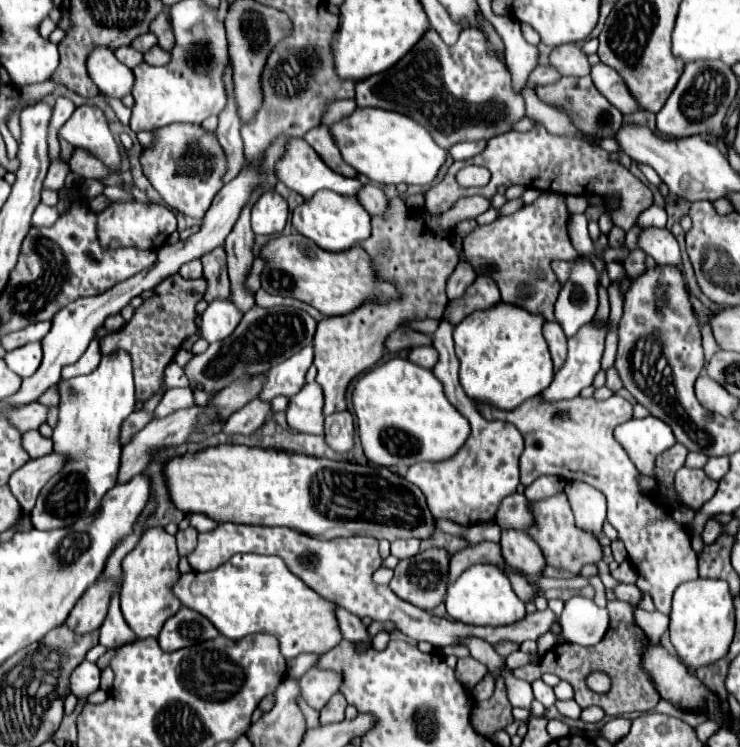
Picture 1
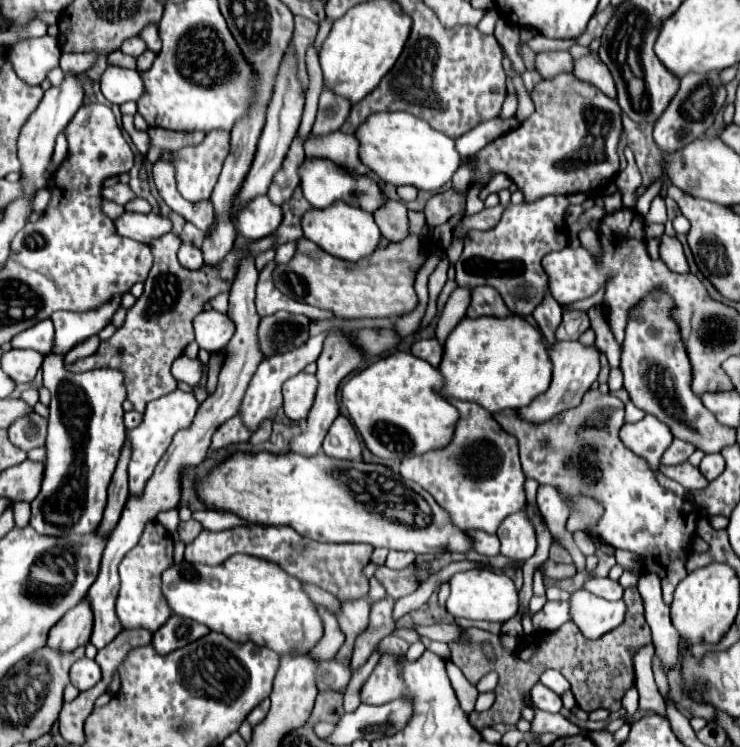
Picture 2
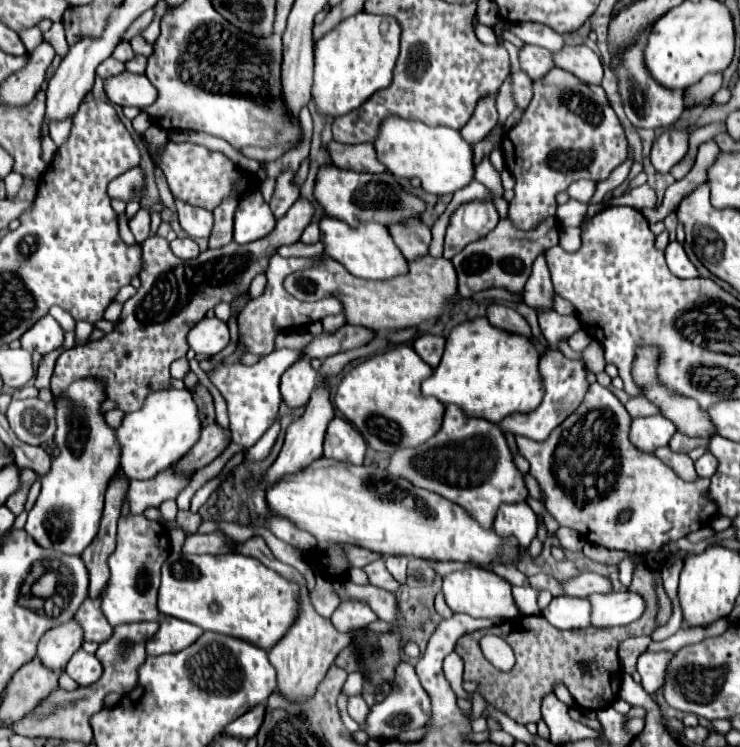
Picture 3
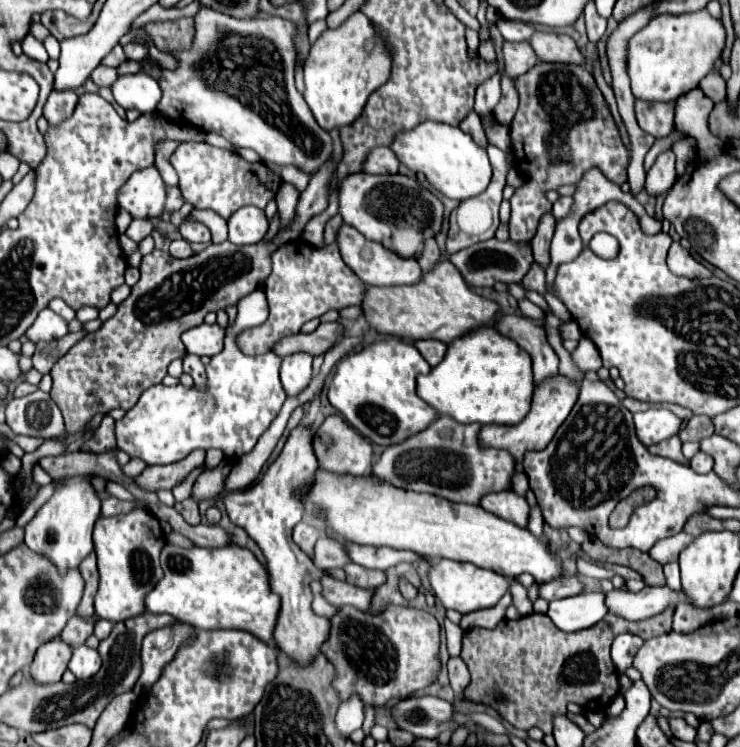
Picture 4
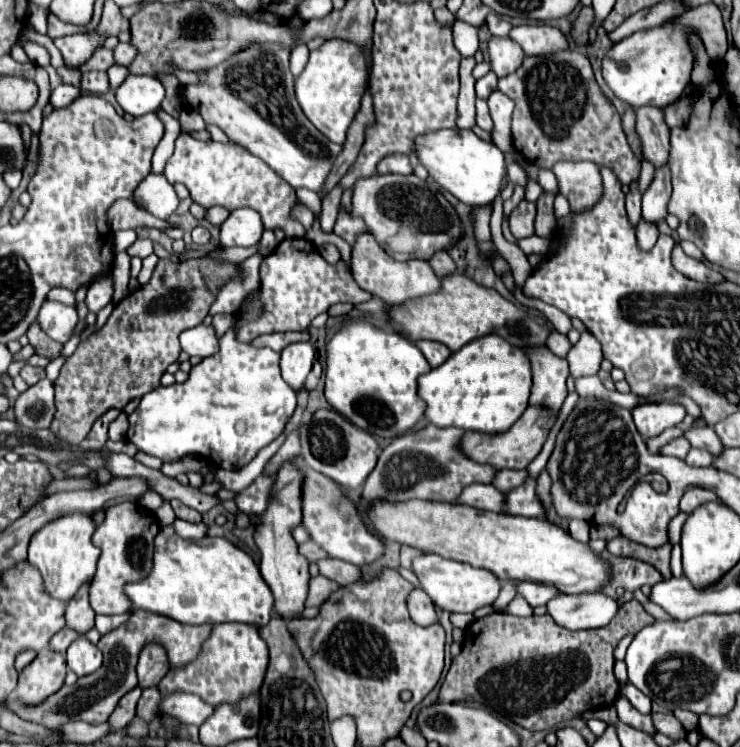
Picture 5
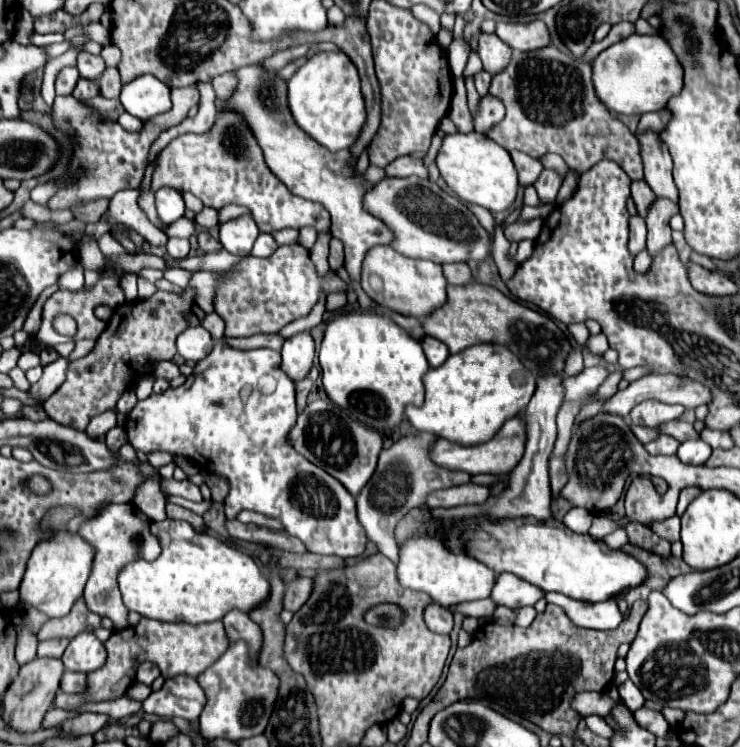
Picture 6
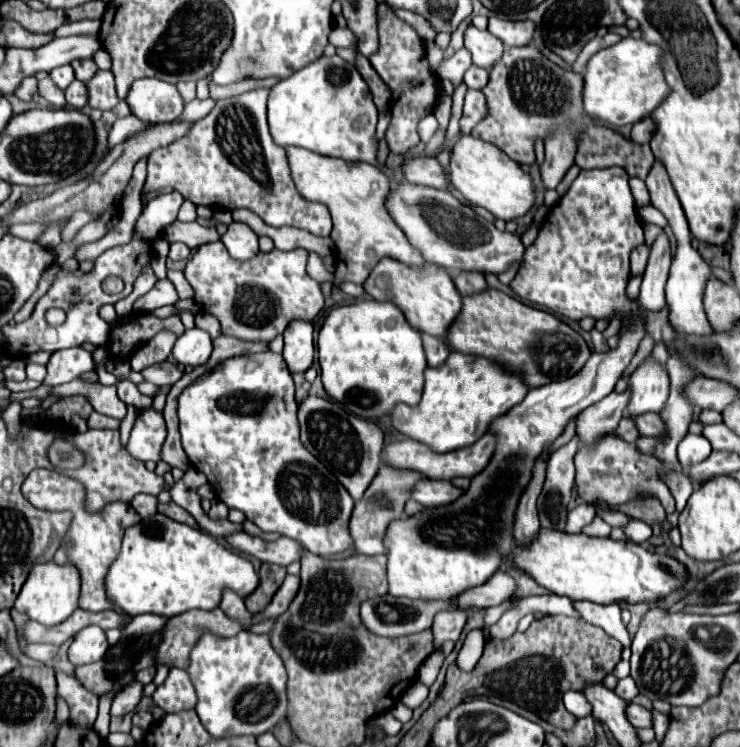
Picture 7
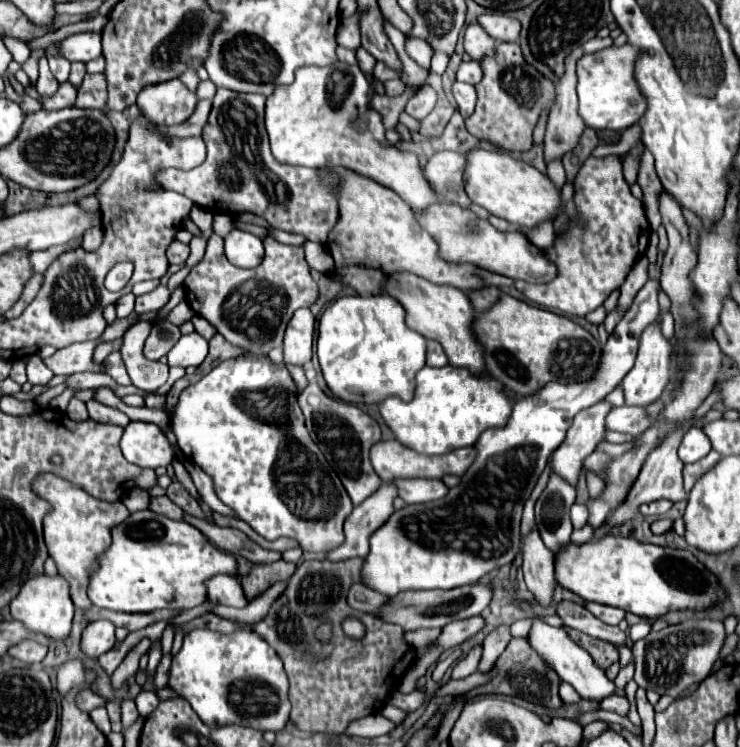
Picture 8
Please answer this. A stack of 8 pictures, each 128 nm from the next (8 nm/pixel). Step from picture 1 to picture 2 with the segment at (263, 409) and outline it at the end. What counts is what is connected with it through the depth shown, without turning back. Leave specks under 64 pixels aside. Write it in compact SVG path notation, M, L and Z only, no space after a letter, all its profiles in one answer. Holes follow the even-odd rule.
M234 416L230 420L226 420L212 436L212 444L208 448L208 456L212 456L212 452L226 448L230 444L240 444L246 442L250 438L250 432L244 428L244 424L240 422L240 416Z

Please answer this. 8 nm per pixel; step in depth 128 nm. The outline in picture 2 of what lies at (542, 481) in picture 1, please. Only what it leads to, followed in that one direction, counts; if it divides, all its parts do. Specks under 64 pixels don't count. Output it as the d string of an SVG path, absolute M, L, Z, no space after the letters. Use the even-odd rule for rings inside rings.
M540 486L538 488L538 508L540 514L544 516L550 534L570 552L570 556L574 558L574 565L577 571L582 571L586 567L586 559L584 554L580 552L580 548L576 548L576 542L572 538L572 534L566 530L566 520L568 520L568 510L562 504L558 492L552 486Z

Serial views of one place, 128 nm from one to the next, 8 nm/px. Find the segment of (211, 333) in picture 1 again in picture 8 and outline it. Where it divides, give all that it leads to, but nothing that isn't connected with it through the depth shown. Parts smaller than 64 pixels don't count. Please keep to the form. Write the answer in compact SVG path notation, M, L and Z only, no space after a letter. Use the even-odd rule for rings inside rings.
M192 332L188 336L182 336L168 352L168 366L180 366L180 368L200 366L206 354L208 354L208 342L200 334Z

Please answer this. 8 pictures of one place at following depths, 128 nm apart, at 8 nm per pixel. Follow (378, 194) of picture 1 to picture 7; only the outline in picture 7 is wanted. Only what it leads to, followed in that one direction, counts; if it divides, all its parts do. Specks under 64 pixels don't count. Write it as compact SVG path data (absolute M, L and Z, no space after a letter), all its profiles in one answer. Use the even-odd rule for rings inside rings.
M460 272L456 276L454 284L462 296L470 296L470 294L478 294L478 292L488 290L488 284L486 284L482 272Z

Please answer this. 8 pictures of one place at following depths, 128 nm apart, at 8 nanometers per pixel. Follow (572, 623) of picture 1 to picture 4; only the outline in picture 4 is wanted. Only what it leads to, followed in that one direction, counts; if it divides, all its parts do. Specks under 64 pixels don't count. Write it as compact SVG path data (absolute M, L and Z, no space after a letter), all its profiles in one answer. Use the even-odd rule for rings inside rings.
M646 586L644 590L632 594L628 590L612 590L606 594L608 610L628 618L628 620L644 620L664 612L668 606L676 608L680 604L692 604L686 598L684 590L672 590L668 586Z

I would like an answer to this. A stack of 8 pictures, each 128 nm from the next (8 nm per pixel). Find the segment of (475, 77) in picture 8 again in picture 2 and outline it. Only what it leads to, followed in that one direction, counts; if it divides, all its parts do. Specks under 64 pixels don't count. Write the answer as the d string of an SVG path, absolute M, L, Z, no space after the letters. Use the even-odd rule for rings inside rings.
M500 118L484 120L484 122L476 124L464 136L456 138L456 150L464 158L466 156L472 156L474 152L482 150L486 144L490 144L492 140L496 140L498 136L502 136L504 132L508 132L508 130L512 130L516 126L518 126L518 120L516 118L510 118L510 120L500 120Z

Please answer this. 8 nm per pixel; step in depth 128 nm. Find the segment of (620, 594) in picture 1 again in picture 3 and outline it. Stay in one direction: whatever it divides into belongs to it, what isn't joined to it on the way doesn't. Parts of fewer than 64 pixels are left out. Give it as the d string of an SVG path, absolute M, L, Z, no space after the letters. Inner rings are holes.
M578 574L570 580L560 582L562 590L566 596L578 596L578 598L588 598L590 594L604 594L612 592L612 584L608 578L600 574Z

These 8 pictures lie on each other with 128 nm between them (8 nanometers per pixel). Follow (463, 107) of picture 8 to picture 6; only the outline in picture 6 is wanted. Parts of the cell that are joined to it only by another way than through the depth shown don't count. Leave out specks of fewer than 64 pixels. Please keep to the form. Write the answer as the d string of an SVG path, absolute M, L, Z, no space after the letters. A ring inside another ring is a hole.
M482 96L478 102L478 110L474 116L474 130L476 132L486 132L488 126L492 128L504 118L504 106L500 104L498 98L494 96Z

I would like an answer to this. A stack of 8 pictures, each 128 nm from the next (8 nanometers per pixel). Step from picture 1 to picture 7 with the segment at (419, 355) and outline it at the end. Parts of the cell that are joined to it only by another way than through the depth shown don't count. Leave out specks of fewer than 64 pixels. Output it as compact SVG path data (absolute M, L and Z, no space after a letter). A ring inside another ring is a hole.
M422 334L424 340L424 352L426 352L426 360L428 366L440 366L446 362L446 358L450 356L450 348L442 342L442 338L434 338L428 334Z

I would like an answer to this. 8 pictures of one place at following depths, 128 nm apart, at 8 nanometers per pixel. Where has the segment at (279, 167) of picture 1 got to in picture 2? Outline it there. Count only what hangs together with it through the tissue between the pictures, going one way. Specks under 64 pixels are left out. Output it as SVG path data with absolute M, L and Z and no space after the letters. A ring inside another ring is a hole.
M306 158L304 160L304 164L300 168L300 186L302 186L306 200L314 208L328 208L334 202L346 202L346 204L358 206L366 212L376 212L386 202L386 194L380 190L376 180L372 180L370 176L348 174L344 168L336 166L330 160L324 160L324 158Z

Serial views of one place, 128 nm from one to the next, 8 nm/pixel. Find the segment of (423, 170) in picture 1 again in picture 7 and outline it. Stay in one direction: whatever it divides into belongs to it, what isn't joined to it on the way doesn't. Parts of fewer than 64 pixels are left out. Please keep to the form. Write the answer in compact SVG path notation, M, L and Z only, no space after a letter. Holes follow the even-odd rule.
M462 136L450 156L450 178L454 188L472 204L486 208L496 218L516 220L536 206L536 186L532 176L496 146L472 136Z

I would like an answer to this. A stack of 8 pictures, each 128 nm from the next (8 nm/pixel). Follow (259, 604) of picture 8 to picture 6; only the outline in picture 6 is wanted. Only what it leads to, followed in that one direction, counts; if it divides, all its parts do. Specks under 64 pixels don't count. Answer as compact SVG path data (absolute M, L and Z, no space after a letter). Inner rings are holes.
M296 578L296 580L288 582L286 584L286 596L282 600L284 610L296 612L308 600L310 592L312 592L312 580L310 578ZM142 618L138 626L128 626L128 630L116 630L106 642L108 660L100 670L94 670L88 674L88 694L76 696L76 694L56 694L56 706L72 710L82 702L100 702L100 700L114 700L122 696L130 684L136 680L136 670L140 662L156 662L156 666L166 674L166 678L188 674L198 676L208 668L226 648L230 640L224 630L224 624L208 622L208 624L188 624L188 622L160 622L160 620L148 620Z

